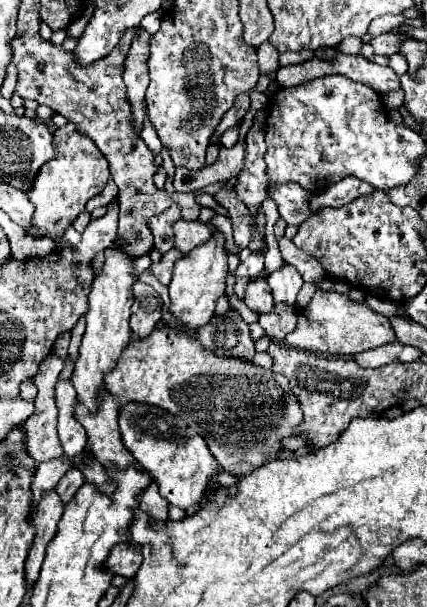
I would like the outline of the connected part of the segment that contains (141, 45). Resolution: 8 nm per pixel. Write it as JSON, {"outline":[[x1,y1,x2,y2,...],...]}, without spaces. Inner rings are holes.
{"outline":[[138,27,138,37,134,37,130,53,126,57,126,95,130,101,130,109,134,109,134,131,140,137,140,131,144,127,146,119,146,105,144,105,144,93,148,89,148,57,150,57,150,33,142,27]]}

